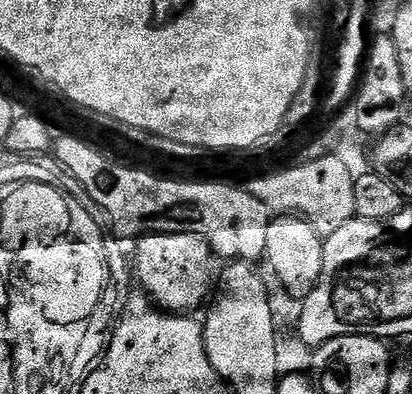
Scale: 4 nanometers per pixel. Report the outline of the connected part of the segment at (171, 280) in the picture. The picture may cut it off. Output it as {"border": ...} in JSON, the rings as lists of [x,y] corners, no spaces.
{"border":[[[151,232],[149,236],[137,237],[138,244],[132,248],[132,268],[136,280],[143,284],[145,295],[154,301],[161,311],[171,314],[194,314],[194,311],[211,299],[210,260],[212,249],[209,239],[200,234],[181,232],[164,234]]]}

